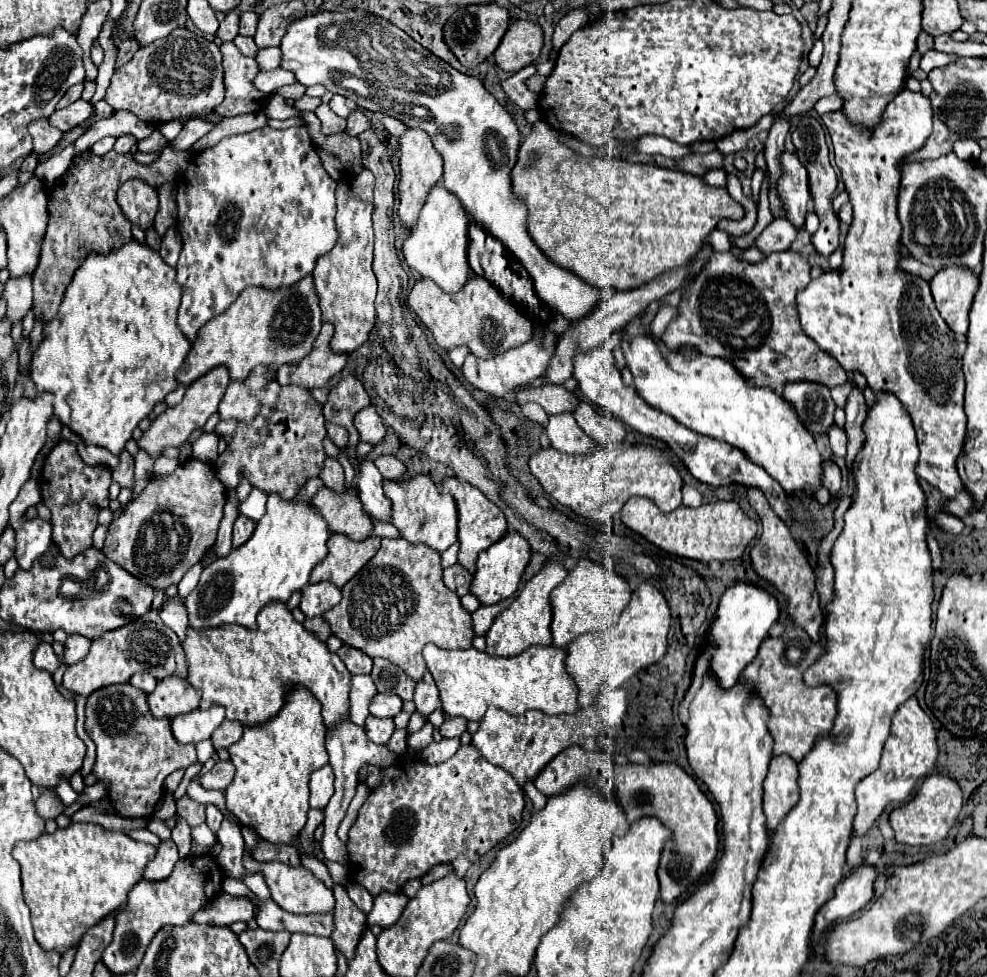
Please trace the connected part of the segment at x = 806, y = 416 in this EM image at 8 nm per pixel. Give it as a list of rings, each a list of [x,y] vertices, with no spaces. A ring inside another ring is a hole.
[[[807,380],[785,384],[783,398],[795,406],[799,420],[811,434],[827,432],[833,424],[835,402],[829,394],[829,388],[823,384],[813,384]]]

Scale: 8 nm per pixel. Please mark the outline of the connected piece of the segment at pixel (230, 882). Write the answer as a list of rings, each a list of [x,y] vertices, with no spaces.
[[[225,878],[225,892],[227,894],[233,894],[233,896],[250,896],[254,895],[250,890],[245,888],[243,882],[237,882],[235,878]]]

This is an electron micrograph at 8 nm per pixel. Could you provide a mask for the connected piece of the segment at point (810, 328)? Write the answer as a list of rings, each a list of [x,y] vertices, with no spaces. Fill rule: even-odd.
[[[909,88],[899,92],[897,100],[885,108],[879,126],[873,130],[861,126],[849,126],[843,112],[823,114],[823,124],[831,134],[835,148],[835,162],[837,168],[841,170],[845,190],[849,192],[855,216],[849,234],[845,238],[843,264],[835,270],[823,272],[819,278],[811,280],[811,284],[807,284],[801,292],[797,292],[797,310],[805,334],[811,336],[821,350],[835,356],[837,362],[847,372],[861,370],[873,392],[887,390],[905,404],[905,410],[913,420],[921,450],[915,468],[917,476],[925,478],[943,496],[951,498],[963,490],[961,476],[957,472],[957,456],[961,454],[967,432],[967,416],[963,410],[965,376],[961,370],[965,342],[961,342],[955,336],[955,332],[945,324],[945,320],[937,312],[929,290],[929,282],[923,280],[921,276],[913,276],[899,268],[901,262],[899,248],[901,248],[903,228],[897,216],[897,192],[899,192],[897,162],[905,154],[911,154],[925,144],[927,136],[931,134],[931,118],[933,118],[931,98],[925,96],[923,92],[911,92]]]

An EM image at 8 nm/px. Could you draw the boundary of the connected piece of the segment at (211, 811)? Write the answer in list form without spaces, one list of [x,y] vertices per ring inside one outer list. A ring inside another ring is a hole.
[[[207,804],[207,826],[209,826],[211,830],[217,830],[219,824],[221,824],[221,820],[223,820],[221,810],[219,810],[215,804]]]

